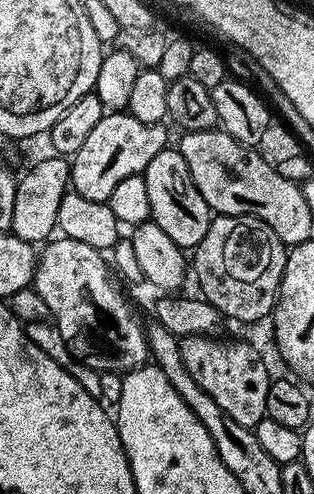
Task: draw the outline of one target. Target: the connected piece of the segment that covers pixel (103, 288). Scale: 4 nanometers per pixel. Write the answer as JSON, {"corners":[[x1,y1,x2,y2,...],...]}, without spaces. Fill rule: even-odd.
{"corners":[[65,238,51,239,49,243,38,252,38,265,34,271,34,282,32,286,36,290,36,294,40,294,40,298,44,298,44,306,48,306,53,325,57,327,60,334,63,335,64,342,67,344,68,350,75,359,80,363,83,363,84,366,94,368,98,373,116,372,119,374,125,374,132,371,133,368,141,368,143,364,151,359,150,344,146,340,144,320,141,320,141,318,134,313,133,306,122,297,121,290,114,285,114,280,110,277,110,274,112,275,111,265,108,263,107,257,105,260,102,256,105,255,103,255,99,249,87,246,85,242,76,242,75,240,68,240]]}

